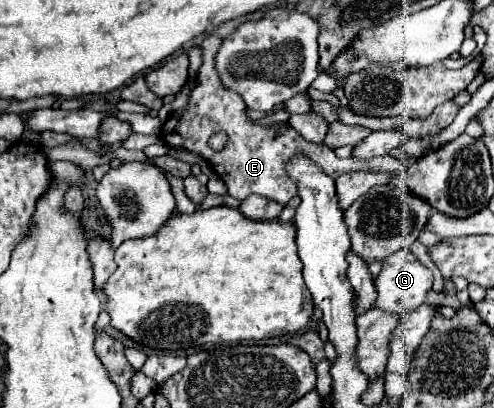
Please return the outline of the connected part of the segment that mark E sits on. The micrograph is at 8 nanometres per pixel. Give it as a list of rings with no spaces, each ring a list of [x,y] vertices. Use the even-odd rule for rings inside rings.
[[[208,35],[202,41],[202,51],[204,51],[204,63],[198,71],[198,87],[192,91],[190,103],[184,111],[172,113],[168,121],[162,127],[162,141],[170,147],[182,147],[186,151],[192,151],[200,157],[204,157],[210,167],[224,179],[228,185],[228,193],[236,197],[238,201],[244,201],[250,195],[262,195],[270,201],[276,201],[280,205],[288,205],[288,201],[296,195],[296,183],[286,175],[286,161],[294,155],[294,151],[306,151],[310,159],[314,159],[318,165],[322,165],[324,173],[330,175],[332,179],[338,179],[344,173],[354,173],[354,171],[374,171],[374,173],[392,173],[392,187],[400,187],[400,179],[406,173],[406,167],[402,161],[394,157],[376,157],[370,161],[358,161],[358,159],[340,159],[334,155],[334,151],[326,145],[314,145],[302,139],[298,131],[292,127],[282,127],[280,133],[274,131],[270,125],[254,125],[246,115],[244,115],[244,99],[232,91],[226,89],[220,81],[218,71],[214,71],[214,55],[218,53],[218,47],[222,47],[222,37],[218,35]],[[224,131],[228,141],[222,151],[214,151],[208,141],[214,133]]]

